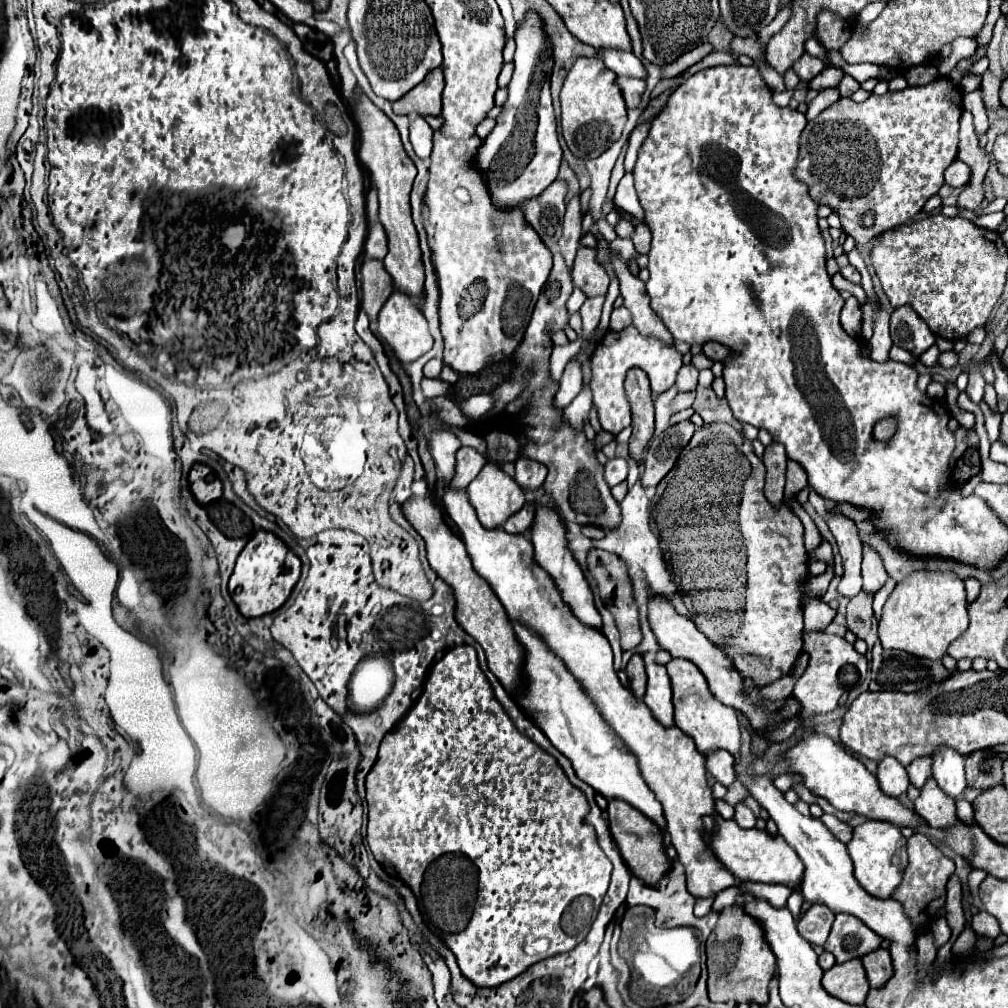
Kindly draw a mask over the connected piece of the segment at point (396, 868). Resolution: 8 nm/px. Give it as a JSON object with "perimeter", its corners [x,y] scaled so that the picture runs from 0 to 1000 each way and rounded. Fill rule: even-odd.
{"perimeter":[[[457,639],[447,643],[426,667],[420,687],[414,692],[414,696],[406,702],[406,706],[396,714],[394,722],[390,726],[384,726],[378,742],[376,742],[376,752],[368,766],[364,768],[364,798],[366,798],[366,825],[364,825],[364,835],[366,841],[372,849],[372,853],[386,863],[390,869],[396,869],[414,889],[418,899],[422,897],[422,907],[428,917],[432,917],[434,925],[441,933],[441,937],[449,942],[453,948],[453,956],[469,976],[479,978],[479,980],[489,980],[495,978],[519,962],[523,962],[527,956],[541,952],[545,948],[551,948],[555,944],[564,944],[568,942],[570,937],[574,937],[582,925],[578,923],[572,929],[564,929],[557,921],[557,907],[563,901],[563,897],[576,889],[582,887],[586,891],[598,891],[602,881],[604,881],[604,869],[606,869],[606,855],[592,837],[592,827],[590,821],[582,815],[584,808],[584,798],[572,780],[564,776],[561,770],[559,762],[553,758],[553,754],[537,744],[531,736],[527,736],[521,728],[517,728],[497,698],[493,696],[487,679],[483,677],[481,669],[475,663],[473,657],[473,647],[469,641]],[[469,857],[471,857],[471,879],[473,887],[469,881]],[[513,923],[513,927],[511,927]],[[509,942],[509,944],[507,944]]]}

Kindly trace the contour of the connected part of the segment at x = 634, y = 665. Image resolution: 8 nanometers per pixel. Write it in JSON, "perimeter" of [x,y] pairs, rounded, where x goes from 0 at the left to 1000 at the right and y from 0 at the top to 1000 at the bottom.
{"perimeter":[[[628,649],[620,665],[622,665],[624,677],[626,677],[626,687],[628,687],[632,692],[636,692],[638,687],[640,687],[640,679],[642,679],[642,669],[640,669],[638,651],[636,651],[636,649]]]}

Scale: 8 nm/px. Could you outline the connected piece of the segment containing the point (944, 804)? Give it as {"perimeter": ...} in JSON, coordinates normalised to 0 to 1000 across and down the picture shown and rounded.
{"perimeter":[[[920,772],[920,778],[914,782],[912,792],[908,794],[908,804],[926,821],[943,819],[945,813],[949,812],[947,794],[936,788],[932,778],[928,778],[928,772]]]}

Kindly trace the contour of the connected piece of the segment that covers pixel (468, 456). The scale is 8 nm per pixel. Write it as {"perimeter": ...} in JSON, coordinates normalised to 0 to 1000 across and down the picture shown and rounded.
{"perimeter":[[[457,444],[453,448],[453,470],[449,474],[451,484],[461,484],[465,478],[475,470],[475,466],[481,462],[483,454],[473,444]]]}

